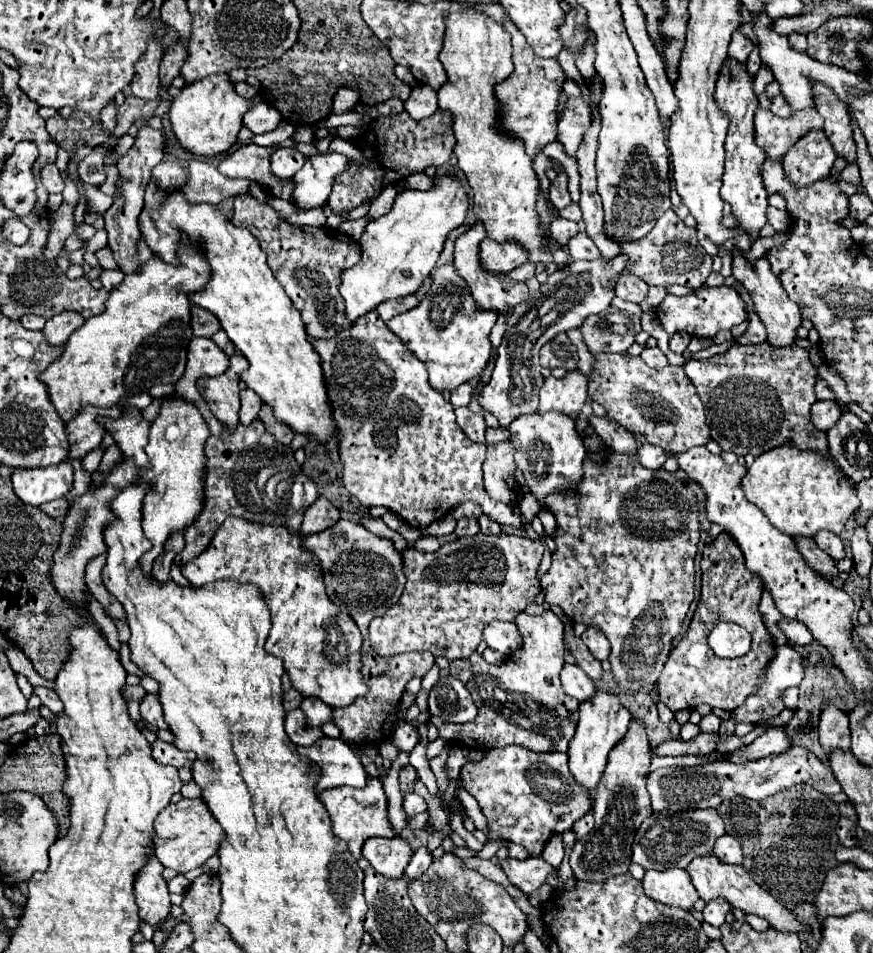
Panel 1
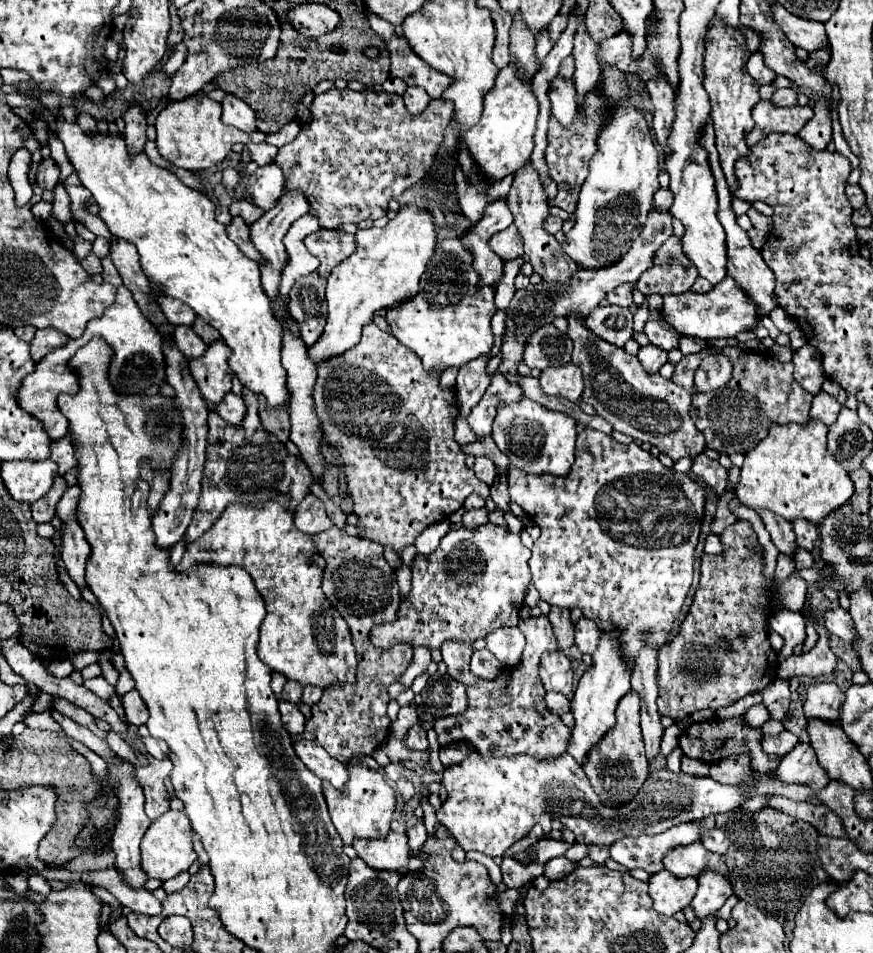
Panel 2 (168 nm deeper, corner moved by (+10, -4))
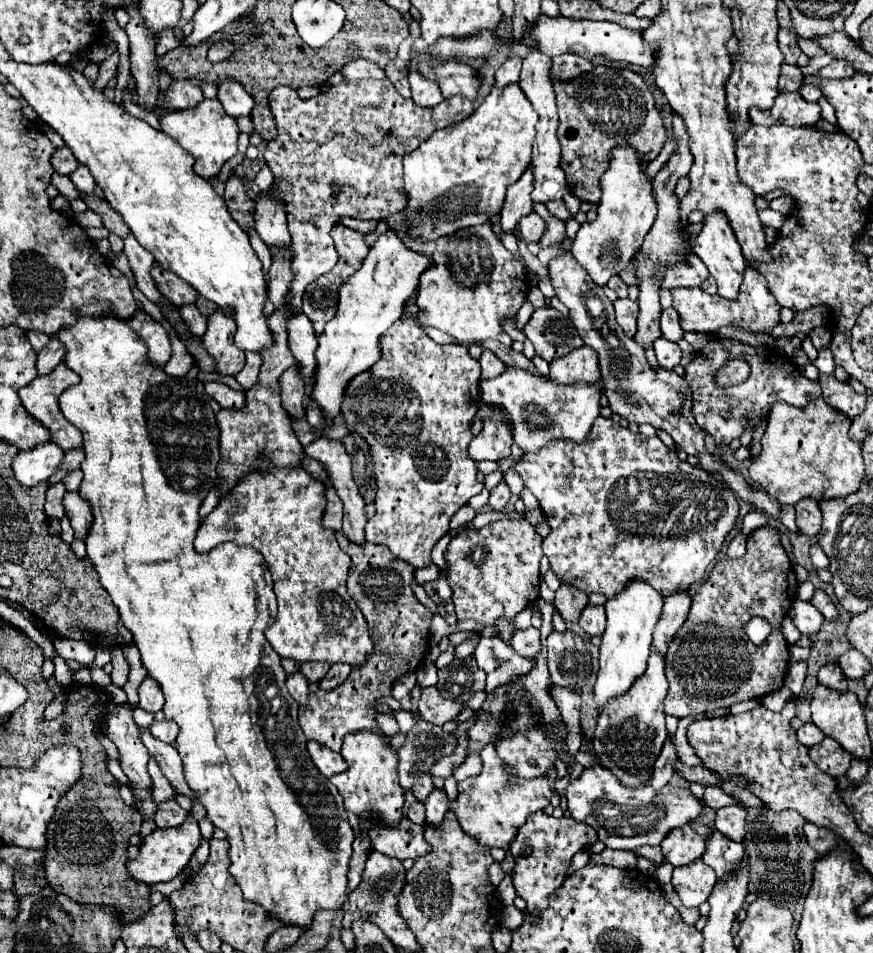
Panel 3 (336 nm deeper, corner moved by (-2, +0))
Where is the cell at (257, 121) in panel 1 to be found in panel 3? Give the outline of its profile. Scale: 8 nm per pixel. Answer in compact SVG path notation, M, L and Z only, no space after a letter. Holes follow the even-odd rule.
M238 82L218 84L218 100L222 102L224 110L234 118L250 116L256 104L254 98L242 86L238 86Z

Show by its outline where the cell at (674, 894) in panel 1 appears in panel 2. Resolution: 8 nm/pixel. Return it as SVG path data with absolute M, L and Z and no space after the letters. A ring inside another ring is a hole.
M668 870L654 874L648 884L654 908L664 916L674 916L684 910L692 902L698 888L696 878L676 878Z

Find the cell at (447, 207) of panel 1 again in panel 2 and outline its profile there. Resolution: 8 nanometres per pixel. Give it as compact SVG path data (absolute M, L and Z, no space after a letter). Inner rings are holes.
M402 208L382 228L368 228L356 232L356 252L338 264L326 286L328 316L318 342L308 348L308 358L318 364L354 348L360 340L362 328L372 322L374 312L400 304L418 294L420 278L434 254L436 232L432 216L412 208Z

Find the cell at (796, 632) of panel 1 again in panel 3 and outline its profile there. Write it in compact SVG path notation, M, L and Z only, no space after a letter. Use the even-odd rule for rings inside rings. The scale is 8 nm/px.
M796 600L792 604L790 618L792 618L794 626L800 630L800 634L804 634L804 636L816 636L824 622L820 610L816 610L810 602L802 602L802 600Z

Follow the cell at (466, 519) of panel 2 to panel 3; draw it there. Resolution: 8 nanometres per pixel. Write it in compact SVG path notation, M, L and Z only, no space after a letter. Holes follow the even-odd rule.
M502 480L492 492L490 492L490 500L488 500L488 506L492 508L492 510L502 510L506 504L508 504L508 500L510 500L510 490L508 490L508 486L506 486L506 482Z

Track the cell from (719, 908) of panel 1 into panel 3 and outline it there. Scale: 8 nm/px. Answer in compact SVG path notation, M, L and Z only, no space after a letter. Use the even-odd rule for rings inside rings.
M716 830L712 832L710 836L710 846L706 848L706 854L702 856L702 860L714 868L716 876L718 876L718 882L726 876L726 874L732 874L736 872L744 858L744 846L742 844L736 844L736 842L730 842L728 838L722 838L722 834L716 834Z

